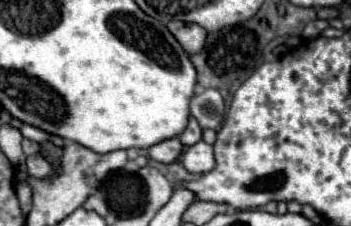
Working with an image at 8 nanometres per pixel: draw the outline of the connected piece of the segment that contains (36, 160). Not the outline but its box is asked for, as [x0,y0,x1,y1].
[26,153,52,177]

